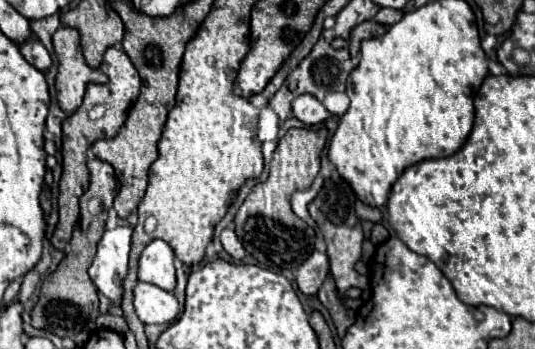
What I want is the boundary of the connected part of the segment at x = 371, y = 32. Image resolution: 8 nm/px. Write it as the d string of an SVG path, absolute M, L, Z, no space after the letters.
M373 19L363 21L359 25L353 27L351 31L351 39L349 39L349 49L351 49L351 57L355 57L359 53L359 45L363 39L371 39L377 35L377 23Z

